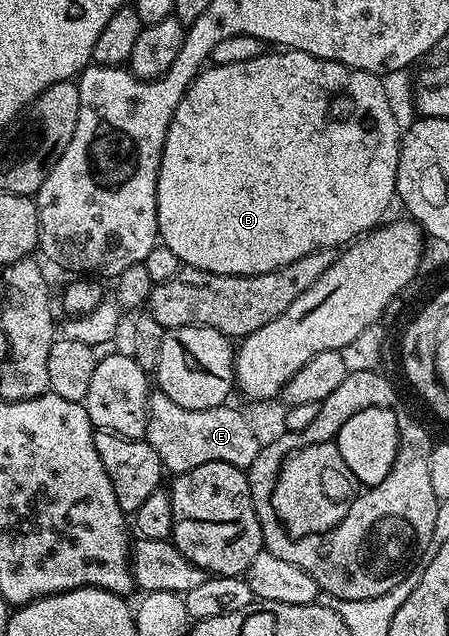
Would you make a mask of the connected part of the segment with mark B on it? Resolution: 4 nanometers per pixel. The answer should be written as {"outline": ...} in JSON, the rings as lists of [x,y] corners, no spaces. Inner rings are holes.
{"outline":[[[278,48],[273,52],[275,54],[264,52],[252,60],[240,60],[240,64],[207,65],[192,80],[192,84],[186,90],[185,96],[183,96],[180,104],[174,109],[172,124],[168,128],[168,136],[164,140],[162,159],[160,160],[160,168],[158,169],[158,232],[160,242],[176,254],[182,266],[191,266],[197,270],[212,272],[213,274],[243,274],[244,276],[279,270],[280,268],[284,268],[284,264],[292,264],[292,260],[300,260],[300,256],[308,256],[308,252],[342,248],[353,242],[355,238],[361,238],[362,235],[370,233],[375,226],[383,221],[384,215],[382,213],[389,208],[390,201],[392,203],[395,201],[398,188],[398,153],[402,147],[402,134],[400,133],[400,126],[398,130],[398,118],[394,115],[394,106],[390,103],[390,98],[386,95],[385,88],[382,87],[383,79],[379,75],[369,74],[368,72],[357,70],[351,66],[345,66],[339,62],[317,58],[308,52],[285,48]]]}

